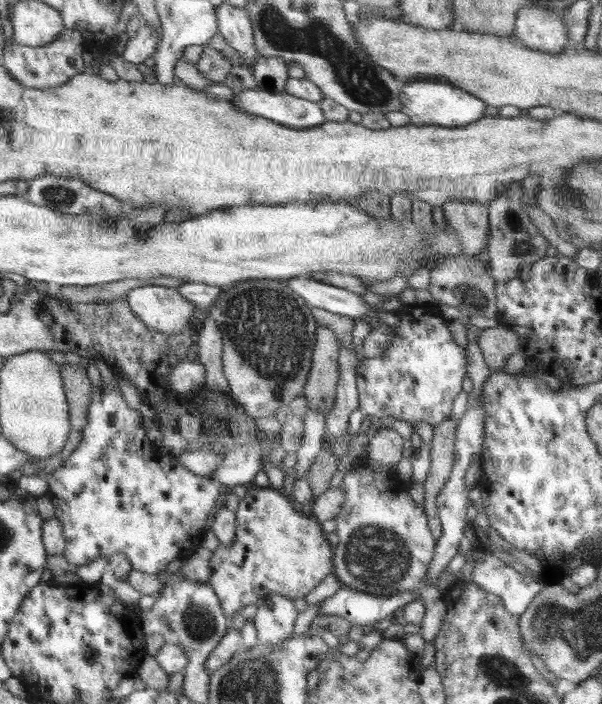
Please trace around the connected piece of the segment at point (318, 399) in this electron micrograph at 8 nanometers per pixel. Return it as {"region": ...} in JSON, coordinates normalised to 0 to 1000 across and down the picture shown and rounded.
{"region":[[[527,463],[517,524],[502,557],[508,565],[508,582],[535,585],[548,591],[558,574],[558,554],[565,534],[563,480],[551,467]]]}

